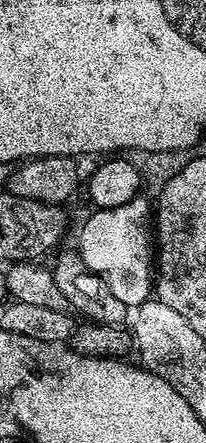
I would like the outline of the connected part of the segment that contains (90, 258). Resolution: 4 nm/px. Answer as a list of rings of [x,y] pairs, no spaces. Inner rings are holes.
[[[140,194],[124,206],[99,208],[91,211],[82,237],[76,244],[84,262],[96,275],[124,302],[127,309],[137,309],[138,305],[152,296],[152,204]]]

